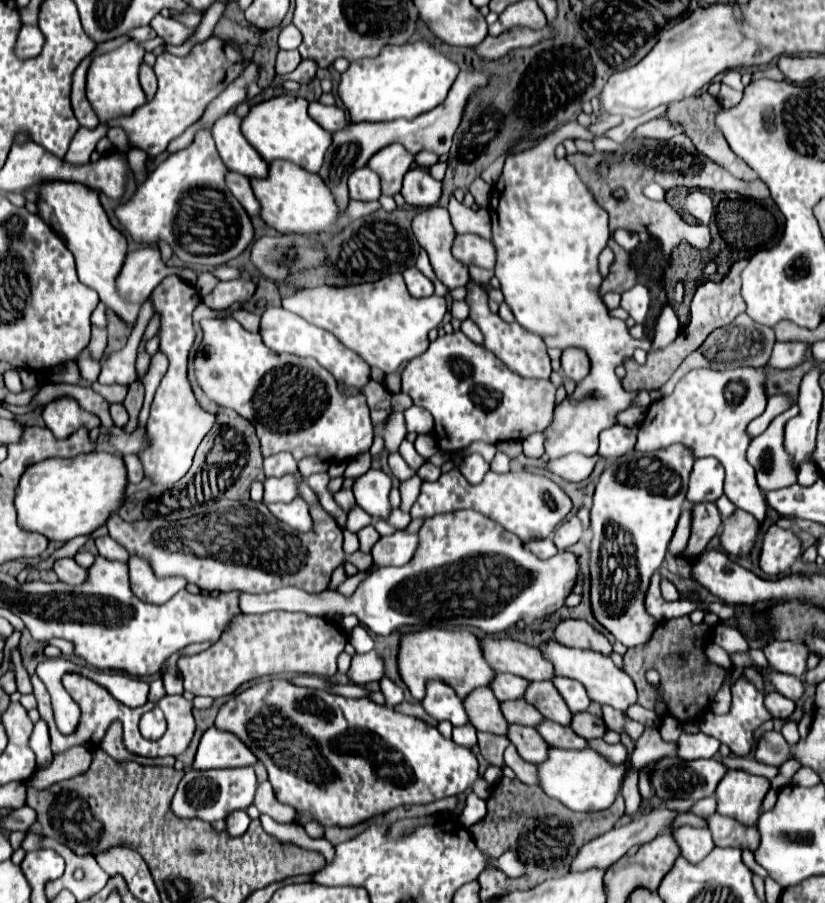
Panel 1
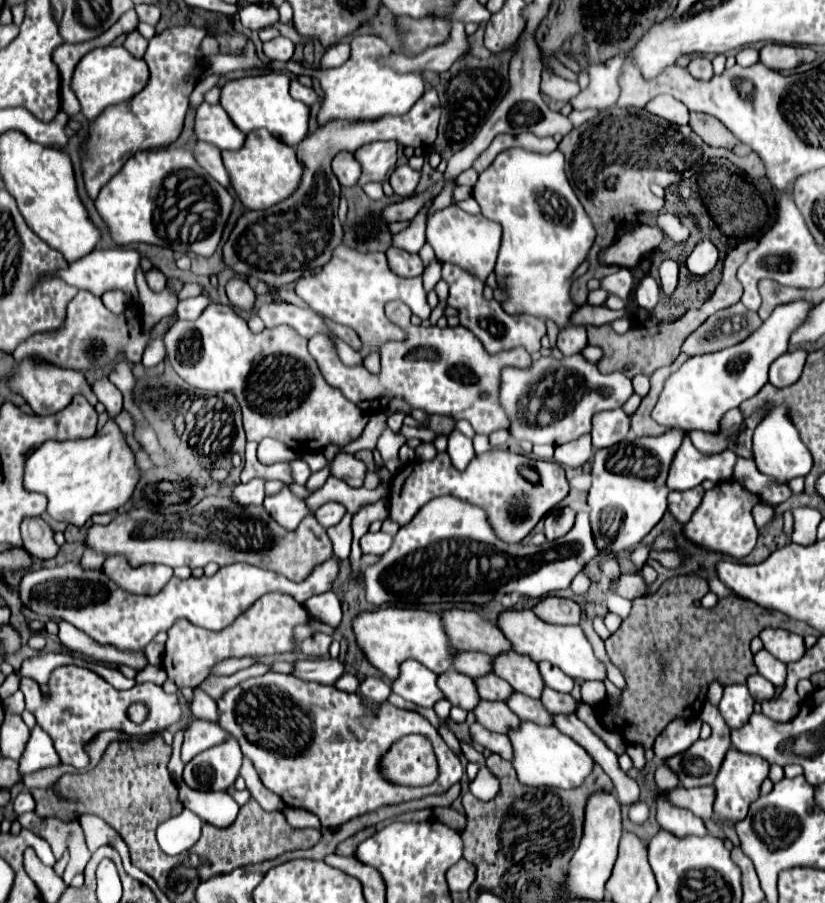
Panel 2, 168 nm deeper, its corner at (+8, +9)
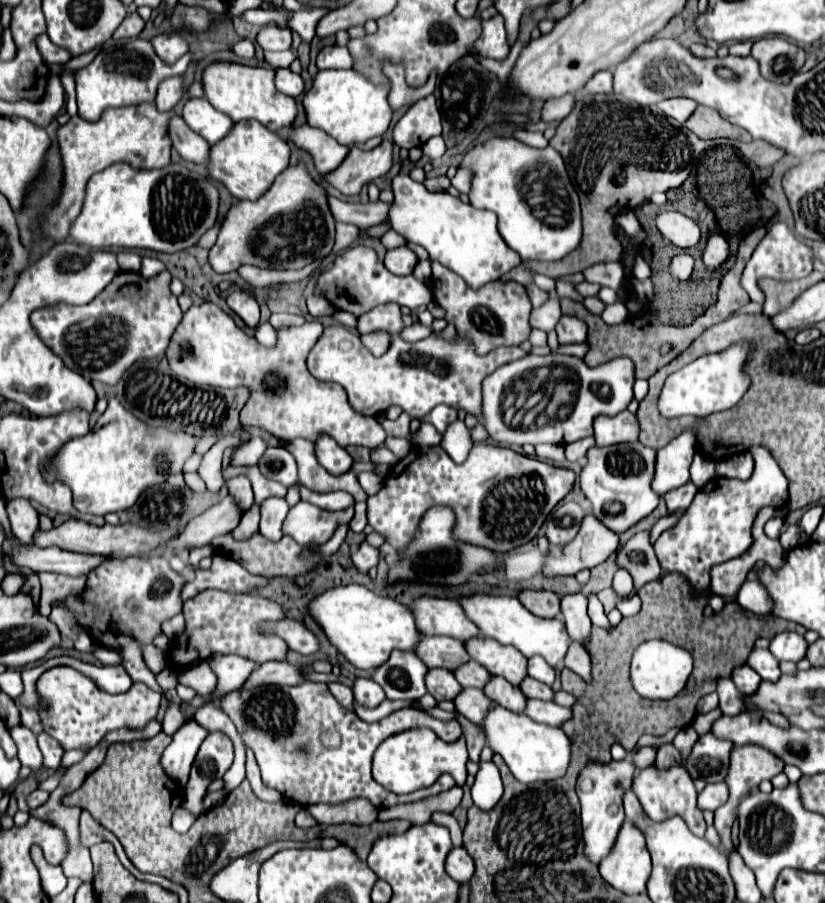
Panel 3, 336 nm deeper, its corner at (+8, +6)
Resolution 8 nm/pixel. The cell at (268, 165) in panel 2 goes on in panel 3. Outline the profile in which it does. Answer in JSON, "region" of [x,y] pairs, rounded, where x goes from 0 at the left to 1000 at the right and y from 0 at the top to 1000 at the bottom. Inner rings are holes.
{"region":[[[291,133],[267,157],[255,162],[252,193],[269,202],[284,219],[313,221],[330,206],[330,199],[349,186],[349,177],[352,164],[337,148],[320,142],[313,133]]]}

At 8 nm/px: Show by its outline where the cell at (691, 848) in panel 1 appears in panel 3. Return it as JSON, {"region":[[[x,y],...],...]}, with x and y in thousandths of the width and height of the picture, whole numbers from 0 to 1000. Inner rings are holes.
{"region":[[[788,848],[788,850],[778,850],[768,857],[768,866],[766,866],[766,877],[773,882],[781,899],[800,910],[800,908],[807,908],[810,904],[827,904],[829,910],[834,913],[834,917],[844,924],[844,926],[853,926],[856,921],[856,910],[851,906],[851,899],[844,890],[844,873],[841,873],[841,866],[834,857],[834,853],[829,848],[812,848],[812,850],[795,850],[795,848]]]}

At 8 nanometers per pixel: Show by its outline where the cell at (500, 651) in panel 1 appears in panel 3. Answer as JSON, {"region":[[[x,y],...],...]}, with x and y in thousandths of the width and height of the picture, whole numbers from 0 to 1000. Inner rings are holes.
{"region":[[[509,660],[497,671],[504,695],[509,702],[538,702],[548,704],[558,711],[582,702],[577,691],[565,684],[562,676],[553,664],[528,662],[528,660]]]}

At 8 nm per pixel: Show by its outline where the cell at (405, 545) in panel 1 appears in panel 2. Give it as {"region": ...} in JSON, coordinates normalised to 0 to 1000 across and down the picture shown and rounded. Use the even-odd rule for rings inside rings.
{"region":[[[458,588],[458,590],[444,590],[439,597],[436,597],[436,606],[441,612],[453,612],[453,615],[463,615],[473,608],[475,604],[475,592],[465,590],[465,588]]]}

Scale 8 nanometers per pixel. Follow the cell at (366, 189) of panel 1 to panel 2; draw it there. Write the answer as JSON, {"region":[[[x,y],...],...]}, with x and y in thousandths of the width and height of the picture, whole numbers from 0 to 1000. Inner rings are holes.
{"region":[[[410,169],[407,176],[402,178],[402,189],[410,196],[415,207],[429,207],[434,205],[439,185],[427,169]]]}

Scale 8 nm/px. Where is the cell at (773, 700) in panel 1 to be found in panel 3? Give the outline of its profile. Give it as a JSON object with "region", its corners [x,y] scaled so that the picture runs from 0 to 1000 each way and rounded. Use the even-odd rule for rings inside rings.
{"region":[[[899,735],[887,742],[887,755],[897,766],[912,769],[921,757],[921,749],[907,735]]]}

